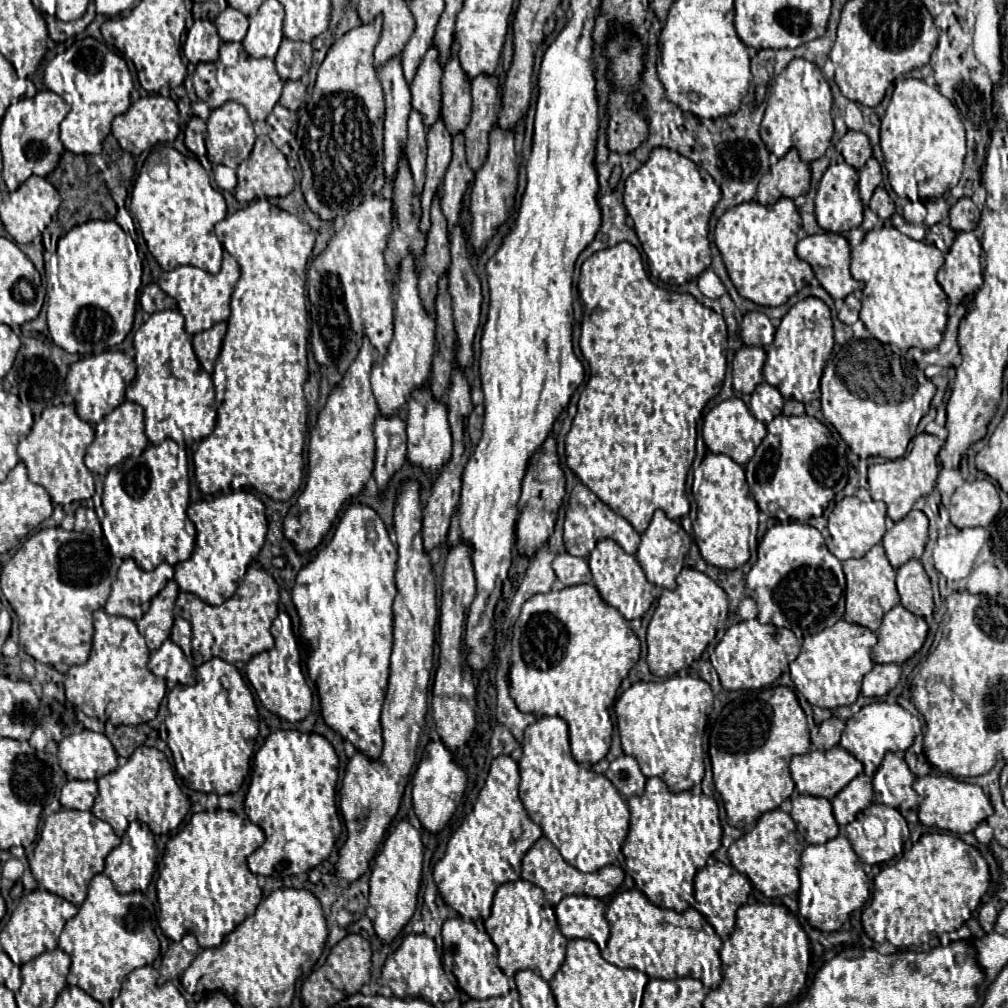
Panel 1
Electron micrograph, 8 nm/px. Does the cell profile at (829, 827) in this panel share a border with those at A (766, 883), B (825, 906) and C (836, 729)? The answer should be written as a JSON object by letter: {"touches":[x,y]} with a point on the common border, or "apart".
{"A":{"touches":[797,829]},"B":{"touches":[825,841]},"C":"apart"}

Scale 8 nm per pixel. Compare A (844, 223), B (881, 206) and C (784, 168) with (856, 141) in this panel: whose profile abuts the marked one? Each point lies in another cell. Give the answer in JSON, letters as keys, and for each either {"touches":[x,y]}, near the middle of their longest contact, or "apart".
{"A":{"touches":[850,165]},"B":"apart","C":"apart"}

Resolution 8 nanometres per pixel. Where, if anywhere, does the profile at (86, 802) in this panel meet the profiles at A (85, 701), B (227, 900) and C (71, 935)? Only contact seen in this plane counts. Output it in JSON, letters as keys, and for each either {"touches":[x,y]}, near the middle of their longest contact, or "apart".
{"A":"apart","B":"apart","C":"apart"}

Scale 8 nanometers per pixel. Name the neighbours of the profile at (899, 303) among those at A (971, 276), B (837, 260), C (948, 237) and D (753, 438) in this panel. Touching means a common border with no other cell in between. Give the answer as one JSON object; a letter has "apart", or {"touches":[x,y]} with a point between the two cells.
{"A":{"touches":[939,283]},"B":{"touches":[851,273]},"C":{"touches":[936,247]},"D":"apart"}

